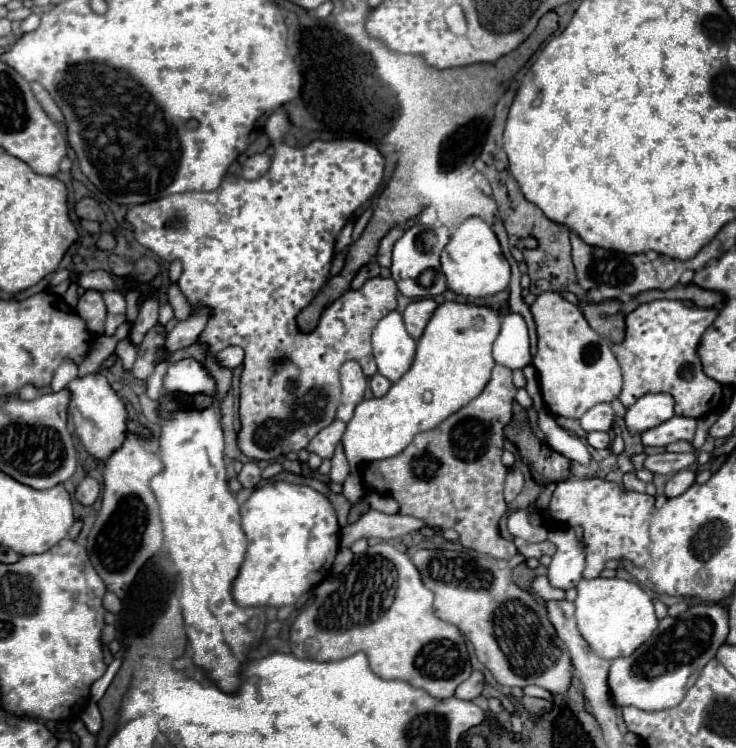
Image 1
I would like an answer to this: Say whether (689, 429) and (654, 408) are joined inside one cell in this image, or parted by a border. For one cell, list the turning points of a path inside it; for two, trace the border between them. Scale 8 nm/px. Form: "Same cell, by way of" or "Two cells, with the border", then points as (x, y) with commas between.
Two cells, with the border (640, 434), (647, 429), (652, 429), (657, 427), (657, 425), (661, 425), (661, 423), (665, 423), (665, 421), (668, 421), (676, 414)

